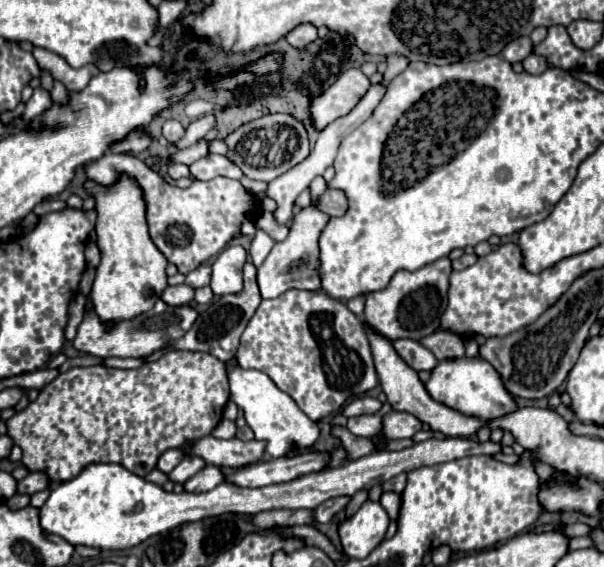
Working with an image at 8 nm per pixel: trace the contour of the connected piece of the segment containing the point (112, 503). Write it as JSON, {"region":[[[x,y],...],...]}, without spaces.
{"region":[[[428,439],[404,451],[376,451],[372,455],[344,463],[342,467],[320,471],[316,475],[306,475],[304,479],[294,479],[280,485],[268,485],[260,489],[244,489],[234,483],[220,483],[206,493],[166,493],[162,487],[126,471],[114,463],[92,463],[78,477],[58,483],[50,489],[50,497],[40,507],[40,525],[44,533],[60,535],[70,545],[88,545],[100,549],[130,549],[140,545],[152,535],[170,531],[184,523],[202,521],[206,517],[218,517],[222,513],[242,513],[256,515],[272,509],[314,509],[316,505],[340,497],[354,495],[360,489],[372,489],[400,473],[410,473],[412,469],[424,465],[436,465],[444,461],[454,461],[468,455],[492,455],[500,453],[500,443],[478,443],[474,439]]]}

